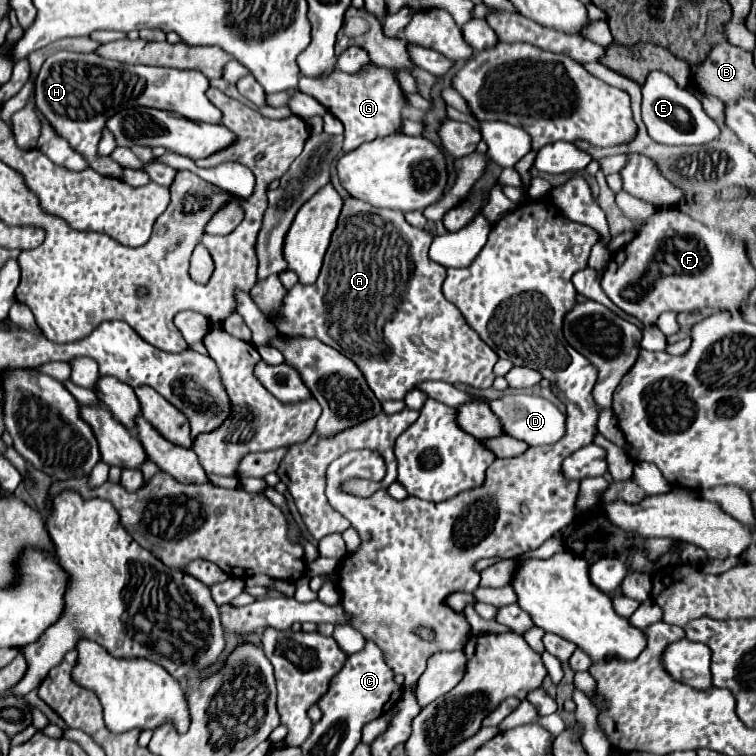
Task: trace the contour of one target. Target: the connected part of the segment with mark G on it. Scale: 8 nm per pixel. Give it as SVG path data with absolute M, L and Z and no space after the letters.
M376 65L366 67L358 75L346 75L342 71L332 71L326 79L308 79L300 77L298 91L314 97L322 103L338 121L344 125L344 143L342 151L352 151L366 141L376 137L386 137L390 133L398 133L400 127L400 111L406 105L402 89L394 79L390 69L380 69Z

